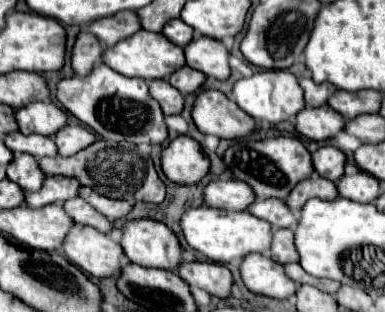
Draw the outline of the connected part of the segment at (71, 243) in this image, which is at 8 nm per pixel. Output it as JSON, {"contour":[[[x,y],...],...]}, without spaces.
{"contour":[[[74,224],[62,250],[72,264],[94,278],[112,278],[120,274],[124,250],[92,226]]]}

